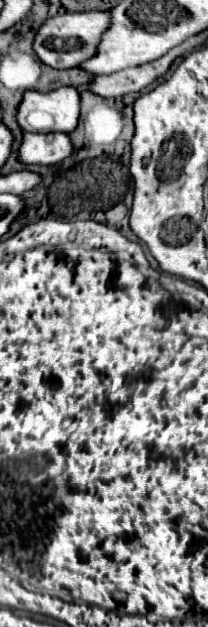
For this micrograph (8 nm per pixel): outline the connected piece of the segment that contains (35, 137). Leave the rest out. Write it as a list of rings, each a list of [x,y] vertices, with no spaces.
[[[23,134],[17,160],[21,164],[57,164],[73,152],[71,140],[67,134]]]

